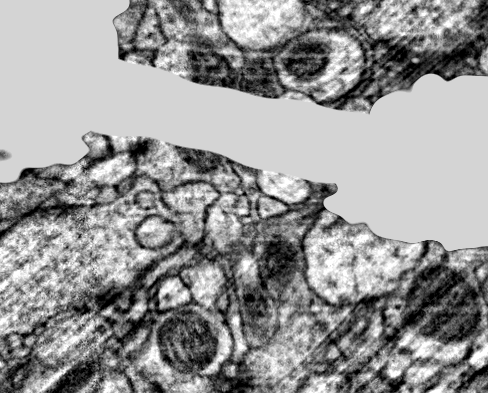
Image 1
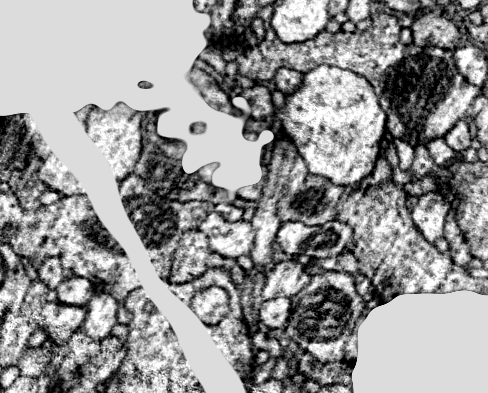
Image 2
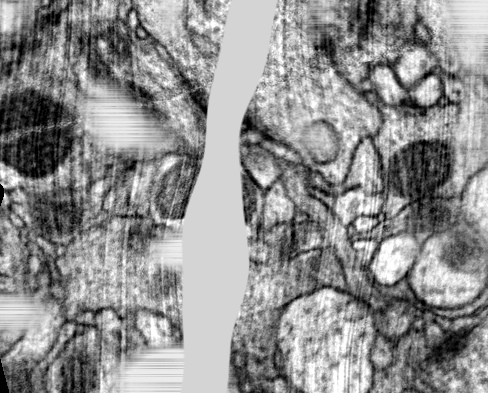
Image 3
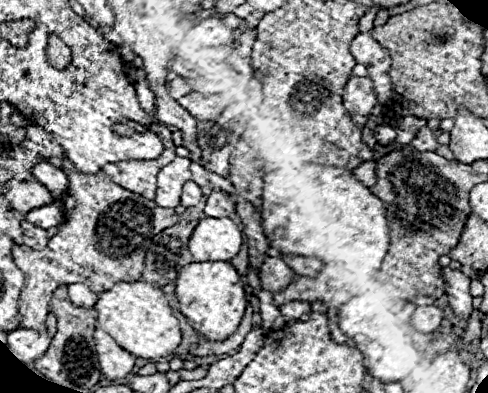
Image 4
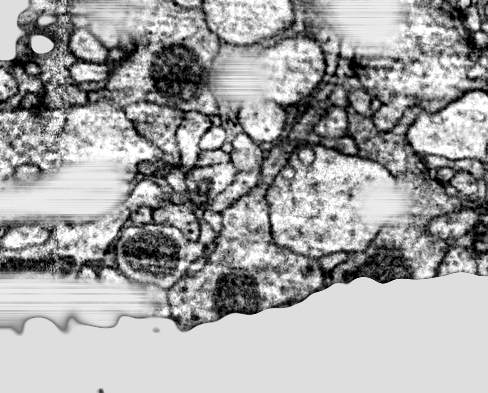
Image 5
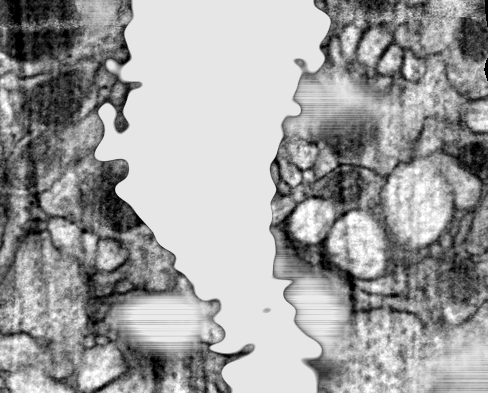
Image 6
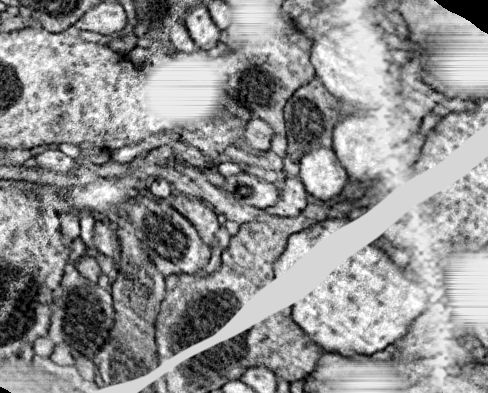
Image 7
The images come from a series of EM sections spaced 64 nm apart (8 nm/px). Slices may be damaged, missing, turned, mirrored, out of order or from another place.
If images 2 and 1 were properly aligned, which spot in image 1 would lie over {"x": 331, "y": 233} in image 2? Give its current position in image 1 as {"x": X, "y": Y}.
{"x": 262, "y": 303}

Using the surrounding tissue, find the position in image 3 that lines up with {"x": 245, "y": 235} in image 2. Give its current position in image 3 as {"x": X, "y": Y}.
{"x": 340, "y": 215}

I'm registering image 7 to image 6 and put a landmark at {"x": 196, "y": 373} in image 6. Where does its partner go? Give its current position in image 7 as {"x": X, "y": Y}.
{"x": 409, "y": 369}

